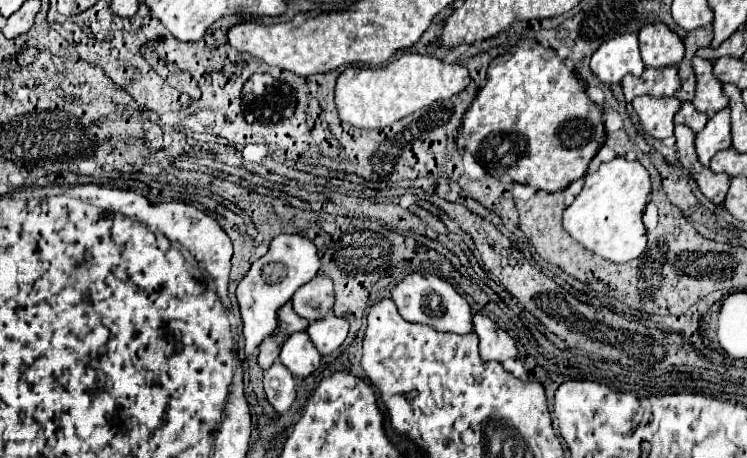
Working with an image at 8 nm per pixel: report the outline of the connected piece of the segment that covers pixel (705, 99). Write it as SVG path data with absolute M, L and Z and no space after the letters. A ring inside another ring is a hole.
M694 56L694 72L696 72L696 98L694 98L694 106L700 112L718 112L720 108L728 106L728 96L722 92L722 82L714 76L712 60Z

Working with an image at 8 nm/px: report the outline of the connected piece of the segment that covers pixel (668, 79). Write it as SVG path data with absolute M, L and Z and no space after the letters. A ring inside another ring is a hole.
M664 66L664 68L646 68L642 76L632 76L628 74L622 80L624 96L630 102L636 96L674 96L674 92L680 90L680 76L678 76L678 66Z

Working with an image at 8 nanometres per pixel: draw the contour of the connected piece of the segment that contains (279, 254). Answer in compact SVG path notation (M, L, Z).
M278 234L266 256L256 260L248 274L236 288L236 298L240 304L240 314L244 320L244 338L246 338L246 354L252 354L262 340L266 340L276 330L276 312L284 306L294 292L310 282L320 268L320 258L316 246L300 236L300 234Z

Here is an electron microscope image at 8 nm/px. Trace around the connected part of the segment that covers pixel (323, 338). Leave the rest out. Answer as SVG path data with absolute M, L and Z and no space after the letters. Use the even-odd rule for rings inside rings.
M328 314L320 320L314 320L308 328L306 328L310 340L314 340L314 346L318 348L320 354L330 354L334 352L348 336L348 322Z

